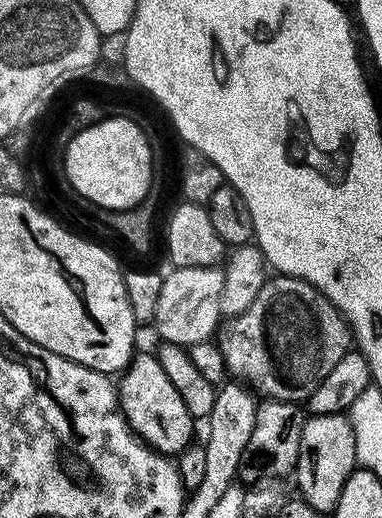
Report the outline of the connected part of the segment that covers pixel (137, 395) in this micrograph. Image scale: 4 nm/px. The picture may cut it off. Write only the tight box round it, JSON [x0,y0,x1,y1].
[116,354,196,455]

